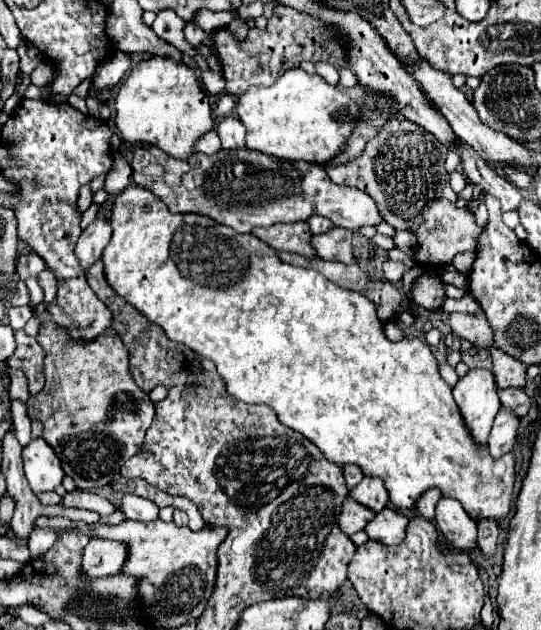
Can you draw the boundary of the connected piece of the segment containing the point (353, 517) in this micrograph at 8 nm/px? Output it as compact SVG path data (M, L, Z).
M350 496L344 500L342 504L342 512L340 512L340 530L348 536L360 532L366 528L366 524L374 518L374 512L370 512L370 508L358 504L356 500L352 500Z

